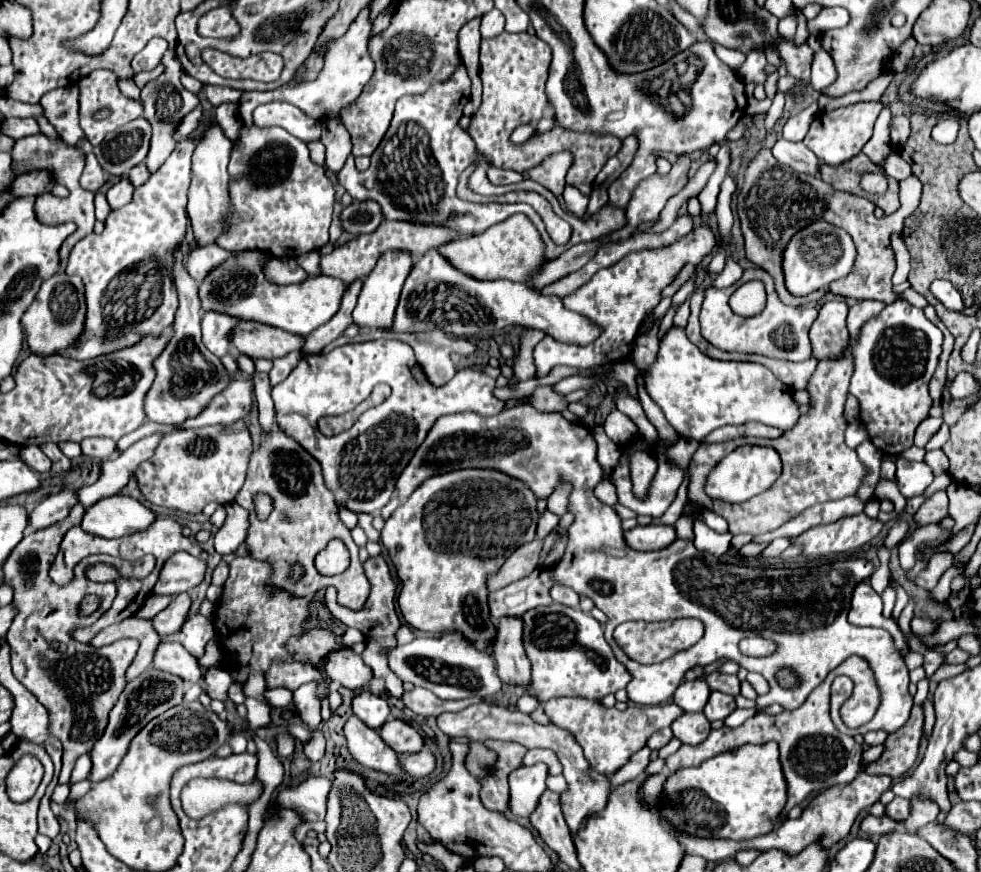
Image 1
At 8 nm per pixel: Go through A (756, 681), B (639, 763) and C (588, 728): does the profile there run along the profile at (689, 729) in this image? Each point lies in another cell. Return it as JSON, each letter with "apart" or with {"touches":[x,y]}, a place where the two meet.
{"A":"apart","B":"apart","C":{"touches":[676,718]}}

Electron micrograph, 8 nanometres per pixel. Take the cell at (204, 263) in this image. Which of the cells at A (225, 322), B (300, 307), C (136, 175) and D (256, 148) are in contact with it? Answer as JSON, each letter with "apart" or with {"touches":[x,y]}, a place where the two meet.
{"A":"apart","B":{"touches":[220,264]},"C":"apart","D":{"touches":[228,249]}}

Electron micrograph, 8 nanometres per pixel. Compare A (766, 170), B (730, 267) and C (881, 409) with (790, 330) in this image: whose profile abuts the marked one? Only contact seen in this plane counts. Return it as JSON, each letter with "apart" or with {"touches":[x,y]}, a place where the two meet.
{"A":{"touches":[774,286]},"B":{"touches":[729,285]},"C":"apart"}

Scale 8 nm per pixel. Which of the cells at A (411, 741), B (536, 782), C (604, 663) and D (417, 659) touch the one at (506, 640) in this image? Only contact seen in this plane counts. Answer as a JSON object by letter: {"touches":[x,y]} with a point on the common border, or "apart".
{"A":"apart","B":"apart","C":{"touches":[525,652]},"D":{"touches":[495,667]}}

